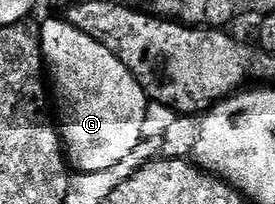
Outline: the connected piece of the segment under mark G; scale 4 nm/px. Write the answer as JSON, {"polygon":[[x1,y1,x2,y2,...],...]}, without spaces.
{"polygon":[[64,18,47,20,39,30,39,42,52,90,53,87,57,90,57,107,61,110,62,123,59,134,68,162,74,168,77,166,78,172,96,176,100,176,101,171,119,166,141,143,141,130,145,127,145,103,147,104,145,90,108,49,72,27]]}

